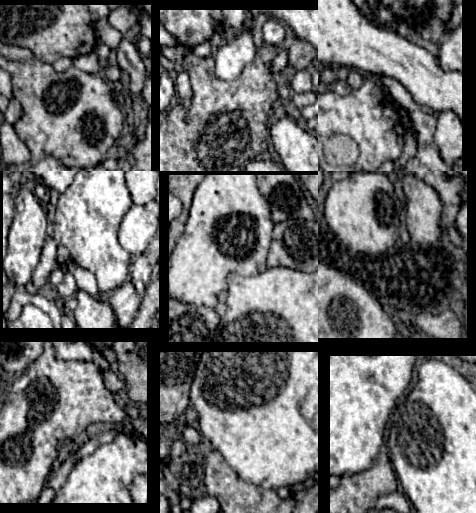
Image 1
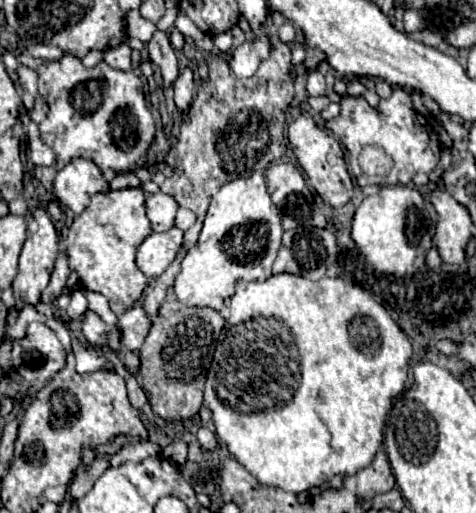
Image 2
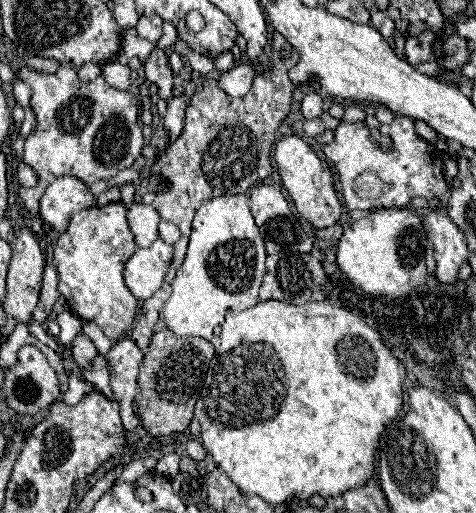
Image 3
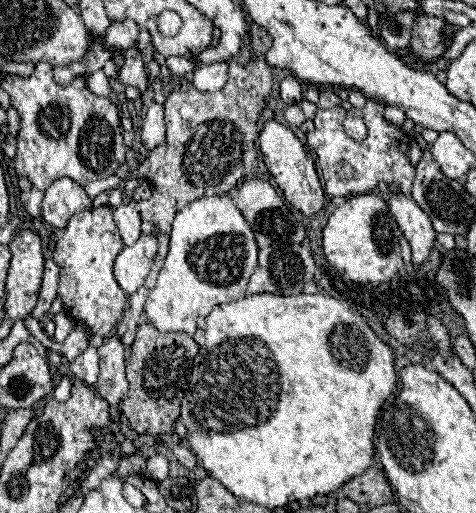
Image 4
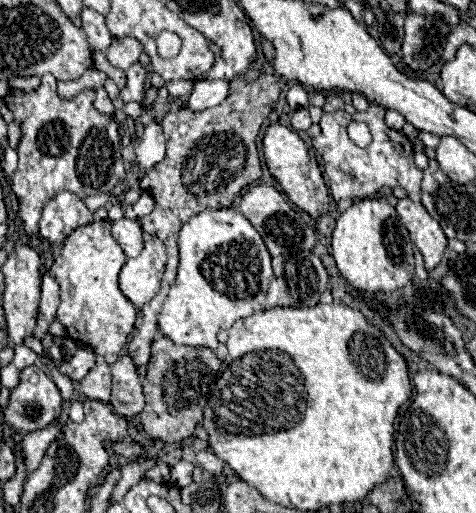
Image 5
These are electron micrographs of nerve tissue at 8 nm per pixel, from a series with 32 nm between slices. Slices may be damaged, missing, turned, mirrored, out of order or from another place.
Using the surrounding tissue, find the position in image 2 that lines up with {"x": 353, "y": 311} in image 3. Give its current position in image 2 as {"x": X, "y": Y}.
{"x": 363, "y": 290}

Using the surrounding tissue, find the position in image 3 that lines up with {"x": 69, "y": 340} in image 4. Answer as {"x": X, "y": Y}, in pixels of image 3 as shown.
{"x": 75, "y": 343}

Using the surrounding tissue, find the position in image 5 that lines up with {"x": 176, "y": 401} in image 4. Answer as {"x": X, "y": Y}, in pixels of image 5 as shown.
{"x": 199, "y": 410}

